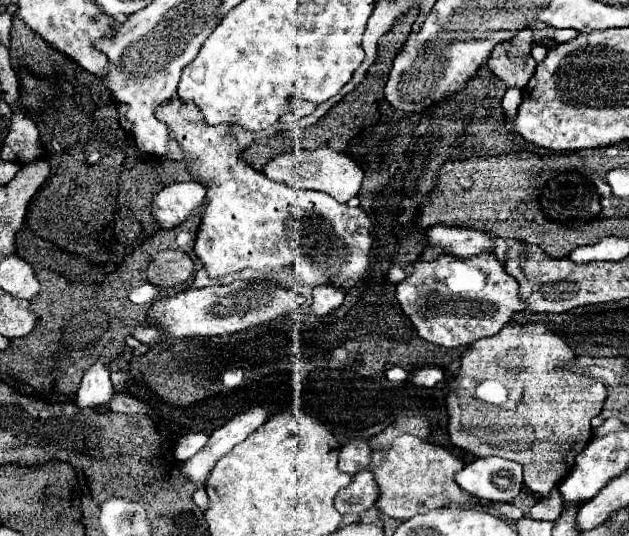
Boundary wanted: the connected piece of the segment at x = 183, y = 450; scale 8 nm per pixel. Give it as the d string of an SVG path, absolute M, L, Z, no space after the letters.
M189 432L178 437L175 447L173 447L173 455L179 461L185 461L189 457L193 457L203 445L207 444L207 435L203 433Z

